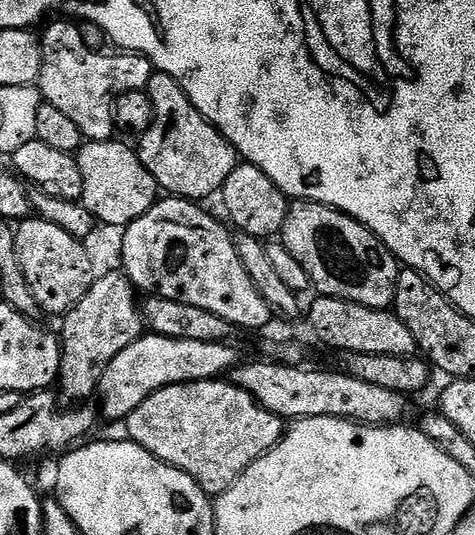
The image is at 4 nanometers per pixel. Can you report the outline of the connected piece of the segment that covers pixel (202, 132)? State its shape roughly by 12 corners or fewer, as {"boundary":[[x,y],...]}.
{"boundary":[[153,72],[140,161],[165,194],[203,202],[238,164],[170,75]]}

